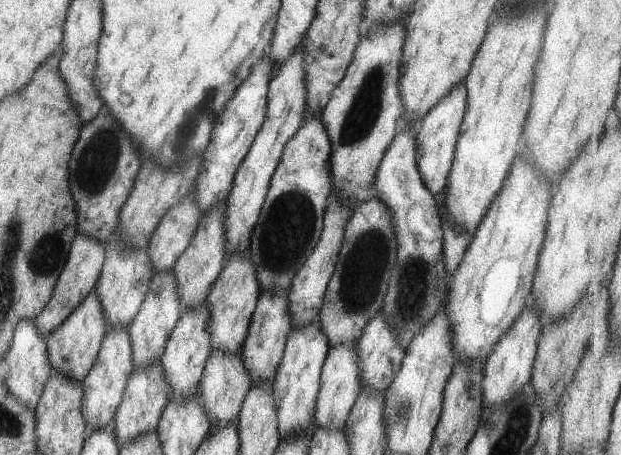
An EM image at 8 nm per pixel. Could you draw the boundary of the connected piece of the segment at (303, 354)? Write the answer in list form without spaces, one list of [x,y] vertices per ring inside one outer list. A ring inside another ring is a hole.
[[[312,320],[297,330],[292,329],[288,334],[271,385],[279,439],[300,434],[309,425],[320,385],[319,373],[328,348],[327,337],[318,320]]]

